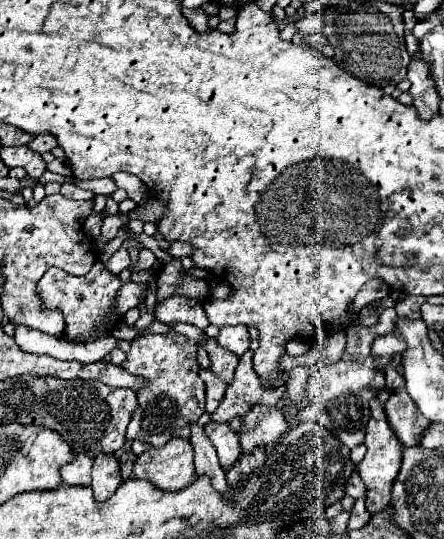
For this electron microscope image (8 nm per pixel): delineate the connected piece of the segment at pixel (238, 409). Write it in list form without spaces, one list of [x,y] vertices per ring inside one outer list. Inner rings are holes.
[[[247,351],[235,369],[233,383],[227,387],[221,405],[211,417],[217,423],[227,423],[233,417],[245,417],[251,405],[275,405],[285,393],[286,384],[275,391],[263,387],[253,371],[253,351]]]

